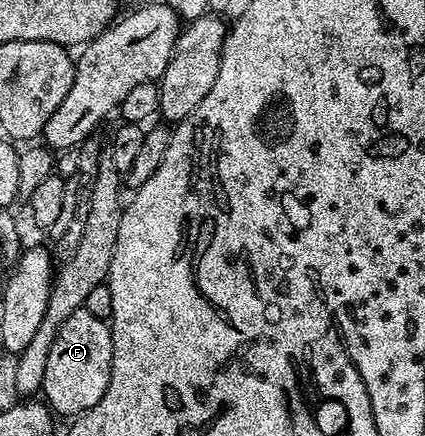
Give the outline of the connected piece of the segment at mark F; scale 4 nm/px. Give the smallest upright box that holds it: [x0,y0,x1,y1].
[42,306,111,417]

